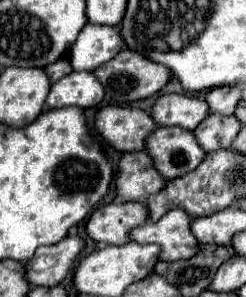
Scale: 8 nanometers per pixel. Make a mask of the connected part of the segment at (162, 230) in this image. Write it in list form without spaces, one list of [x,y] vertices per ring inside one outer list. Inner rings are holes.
[[[176,208],[158,222],[146,222],[144,226],[134,228],[130,236],[140,244],[160,244],[160,260],[184,260],[200,250],[200,244],[190,230],[190,222],[190,214],[182,208]]]

